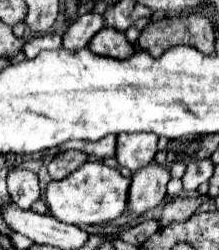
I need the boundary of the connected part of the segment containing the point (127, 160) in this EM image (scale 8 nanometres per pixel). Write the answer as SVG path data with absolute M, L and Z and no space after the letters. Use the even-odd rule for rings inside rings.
M127 134L117 136L117 162L131 172L153 162L157 154L157 136L155 134Z

